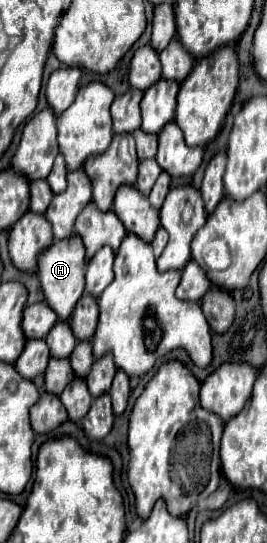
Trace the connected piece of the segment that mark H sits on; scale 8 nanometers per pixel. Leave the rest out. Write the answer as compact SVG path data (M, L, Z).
M71 235L61 241L53 241L51 247L47 247L39 259L37 259L37 279L41 283L41 289L45 293L47 303L57 313L59 319L69 319L69 315L75 309L75 303L85 291L85 247L83 239L79 235Z

